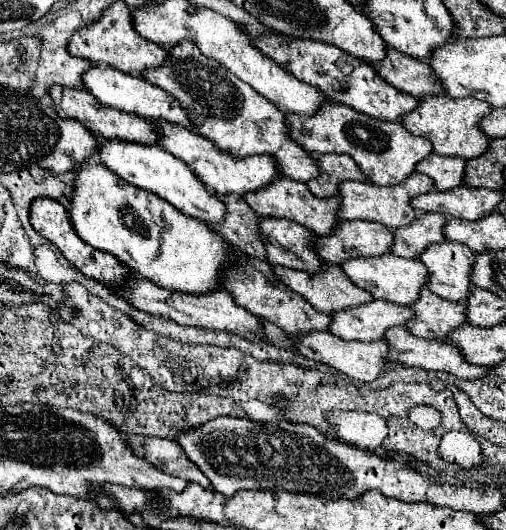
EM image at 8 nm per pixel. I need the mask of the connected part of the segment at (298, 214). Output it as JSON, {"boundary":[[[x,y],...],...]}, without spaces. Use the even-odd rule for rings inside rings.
{"boundary":[[[281,177],[279,181],[271,183],[269,187],[261,189],[257,193],[247,193],[247,195],[243,195],[243,199],[251,205],[251,209],[259,217],[289,219],[289,221],[295,221],[295,223],[315,231],[317,235],[327,235],[327,233],[331,233],[331,229],[335,229],[335,225],[341,223],[341,219],[339,219],[339,205],[341,205],[339,195],[329,197],[329,199],[319,199],[307,189],[305,183],[291,181],[289,177]]]}

